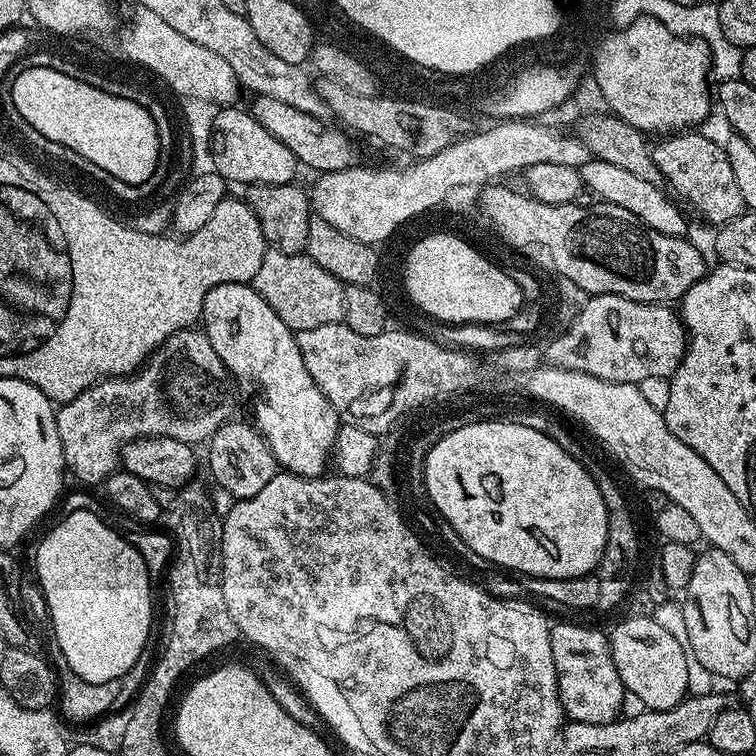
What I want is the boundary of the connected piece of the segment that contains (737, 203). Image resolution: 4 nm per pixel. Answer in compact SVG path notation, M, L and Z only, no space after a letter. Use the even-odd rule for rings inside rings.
M685 130L665 135L661 140L664 141L652 148L654 166L664 176L664 184L673 193L676 191L702 219L709 220L713 226L729 224L734 218L744 215L746 211L744 199L738 190L738 182L734 178L734 169L730 167L730 158L719 139L717 141L711 140L710 137L703 136L700 130Z

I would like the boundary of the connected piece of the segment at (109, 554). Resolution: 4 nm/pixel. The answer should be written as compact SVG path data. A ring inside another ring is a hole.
M80 508L69 516L64 516L44 537L36 548L36 576L40 579L40 588L44 591L44 600L48 603L48 612L52 615L52 632L56 635L56 644L60 647L59 655L78 674L78 678L86 678L86 682L110 682L110 678L122 678L132 668L141 663L140 655L148 644L148 635L152 632L152 588L154 582L148 577L146 562L142 562L142 554L134 550L131 539L127 535L119 536L106 521L92 512Z

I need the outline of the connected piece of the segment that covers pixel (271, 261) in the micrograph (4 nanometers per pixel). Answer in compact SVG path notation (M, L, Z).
M269 247L262 258L262 266L258 266L258 274L254 274L251 285L266 302L266 306L270 306L270 310L274 310L274 314L278 314L278 318L282 318L282 322L286 322L286 326L291 328L293 333L343 321L345 284L334 278L334 274L322 270L322 266L318 266L318 262L314 262L307 254L286 254L282 250Z

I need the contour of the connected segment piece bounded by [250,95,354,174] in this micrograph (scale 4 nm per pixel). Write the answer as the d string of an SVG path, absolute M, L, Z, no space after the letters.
M253 95L251 99L250 111L254 119L262 126L266 126L266 130L270 130L270 134L274 134L274 138L278 138L282 146L287 146L290 154L294 154L294 158L303 167L305 164L306 167L313 168L316 174L337 172L353 167L352 144L343 131L335 132L330 125L323 124L325 121L321 117L311 116L302 110L294 110L294 106L286 106L286 102L278 102L278 98Z

